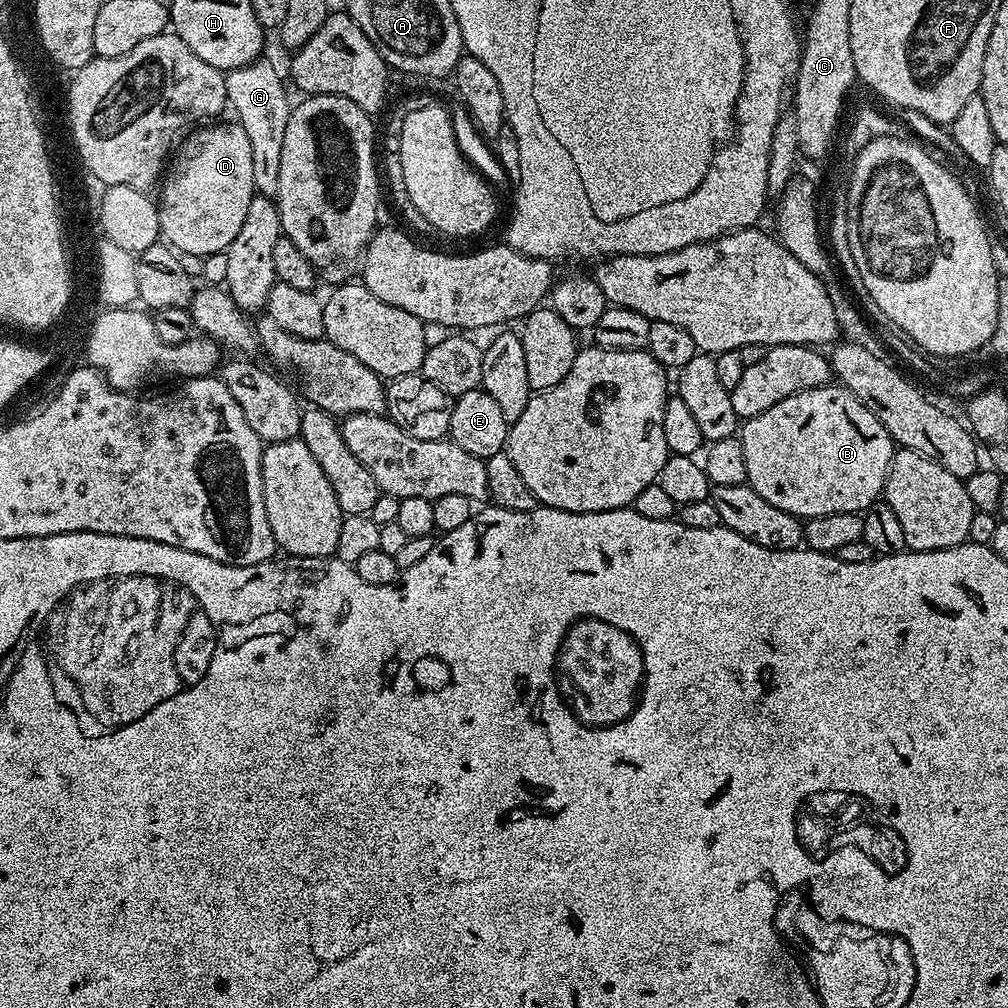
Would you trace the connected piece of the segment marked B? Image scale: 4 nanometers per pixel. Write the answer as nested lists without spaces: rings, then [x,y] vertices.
[[[843,386],[832,387],[807,388],[801,392],[795,392],[793,396],[782,398],[782,402],[770,406],[770,410],[743,421],[738,432],[742,454],[746,454],[746,474],[748,475],[746,483],[748,487],[758,494],[762,494],[762,498],[766,498],[766,502],[770,502],[770,506],[778,506],[778,510],[791,516],[811,518],[813,516],[829,516],[830,514],[846,514],[847,512],[863,514],[871,504],[877,503],[881,499],[884,490],[884,483],[888,477],[894,451],[894,441],[891,434],[886,430],[886,426],[882,426],[882,422],[878,422],[878,418],[874,418],[874,414],[870,414],[870,410],[866,410],[863,402],[847,388]]]

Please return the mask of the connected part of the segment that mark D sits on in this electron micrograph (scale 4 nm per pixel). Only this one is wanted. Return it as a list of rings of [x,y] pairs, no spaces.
[[[239,122],[220,123],[197,127],[184,137],[158,188],[160,235],[185,257],[203,258],[228,249],[246,222],[246,210],[256,192],[246,130]]]

